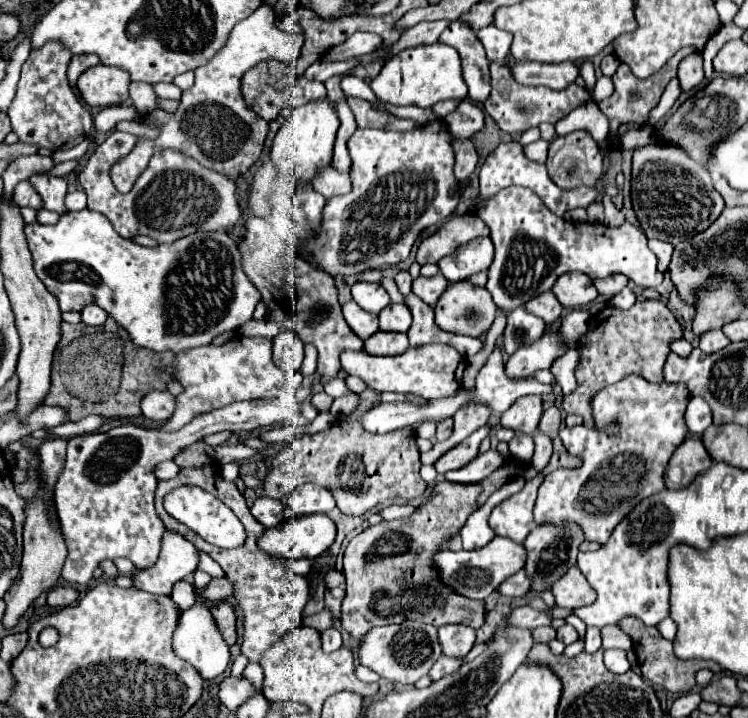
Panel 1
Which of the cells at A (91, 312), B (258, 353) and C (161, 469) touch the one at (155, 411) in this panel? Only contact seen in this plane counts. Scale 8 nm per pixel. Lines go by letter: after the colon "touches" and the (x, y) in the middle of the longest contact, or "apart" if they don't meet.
A: apart
B: touches (172, 414)
C: apart

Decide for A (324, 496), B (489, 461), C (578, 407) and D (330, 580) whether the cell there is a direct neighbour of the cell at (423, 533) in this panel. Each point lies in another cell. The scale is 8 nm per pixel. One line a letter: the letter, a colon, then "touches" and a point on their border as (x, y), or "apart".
A: apart
B: touches (474, 483)
C: apart
D: touches (343, 577)

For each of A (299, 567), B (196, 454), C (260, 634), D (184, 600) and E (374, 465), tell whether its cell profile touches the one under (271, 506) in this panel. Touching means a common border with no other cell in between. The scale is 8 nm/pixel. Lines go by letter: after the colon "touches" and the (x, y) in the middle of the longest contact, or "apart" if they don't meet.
A: apart
B: apart
C: touches (257, 519)
D: apart
E: touches (273, 498)

